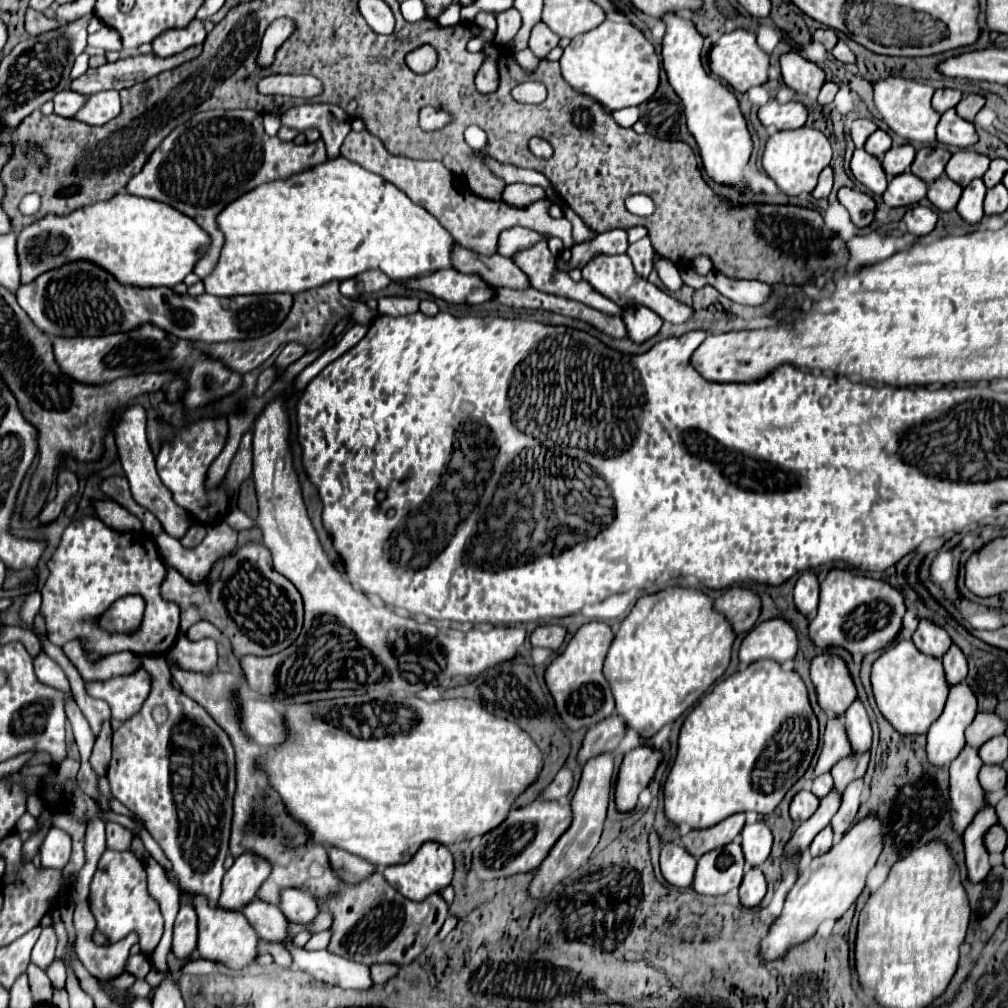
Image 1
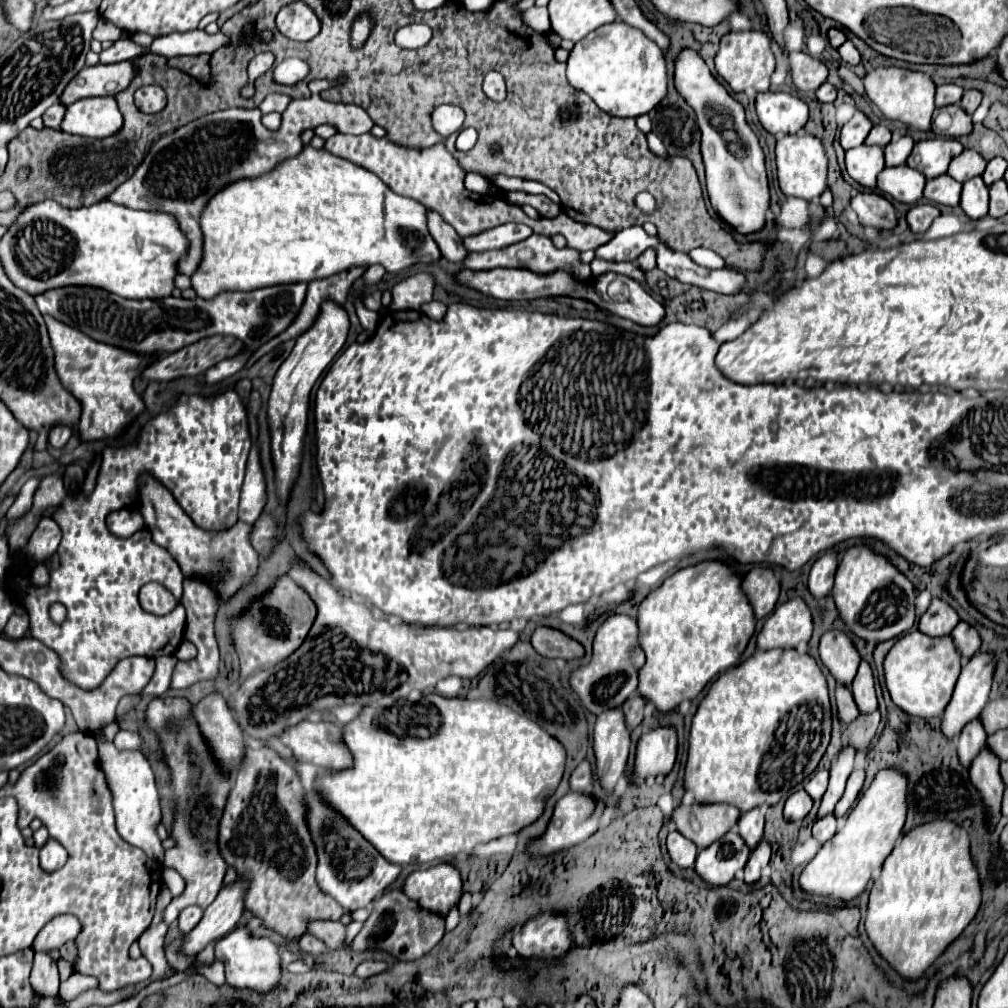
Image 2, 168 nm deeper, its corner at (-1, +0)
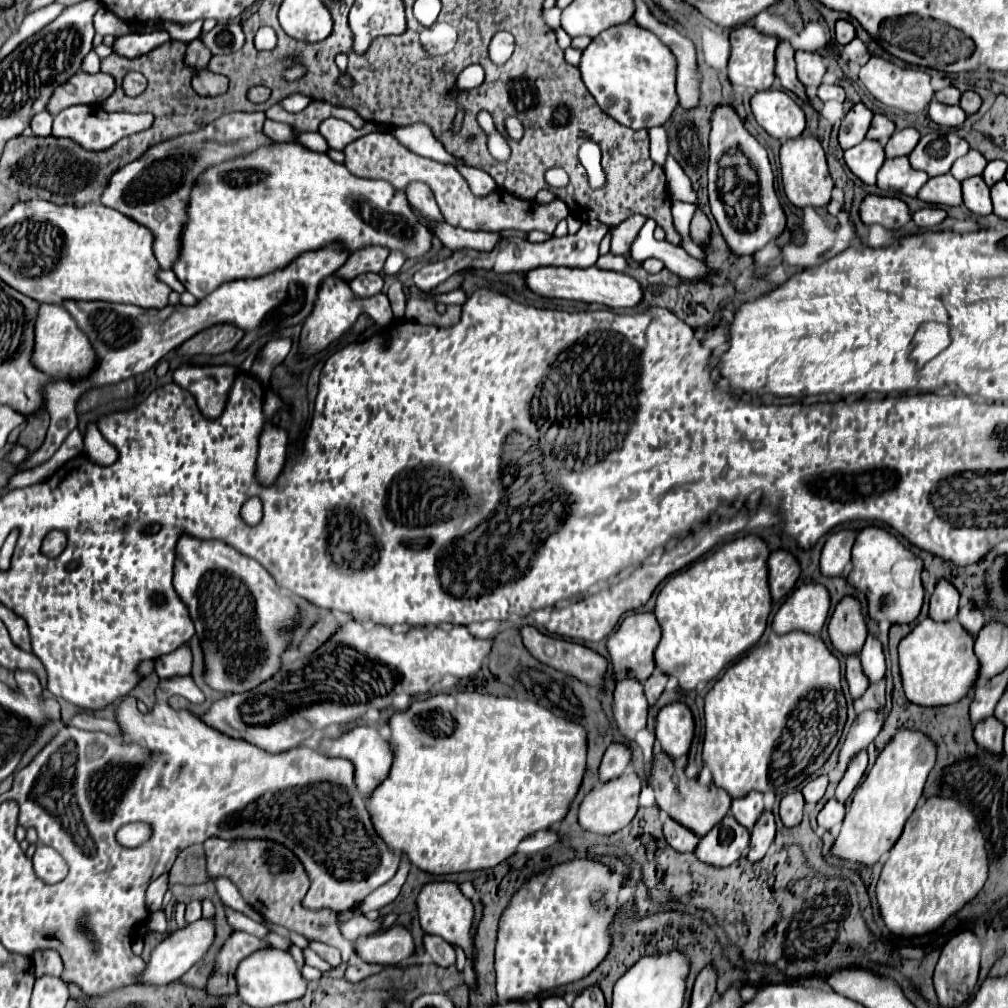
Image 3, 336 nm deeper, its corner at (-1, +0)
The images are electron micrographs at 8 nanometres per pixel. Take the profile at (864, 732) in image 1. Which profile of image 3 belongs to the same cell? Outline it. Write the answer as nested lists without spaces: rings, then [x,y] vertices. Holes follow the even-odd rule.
[[[874,636],[866,638],[866,644],[860,652],[860,662],[862,662],[862,672],[868,678],[870,686],[878,684],[884,678],[886,660],[884,660],[884,654],[882,654],[882,644]]]

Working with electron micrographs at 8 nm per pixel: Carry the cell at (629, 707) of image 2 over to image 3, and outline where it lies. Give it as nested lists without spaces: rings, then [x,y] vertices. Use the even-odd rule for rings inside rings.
[[[654,672],[654,674],[644,682],[644,696],[646,696],[646,700],[648,700],[648,706],[654,706],[654,704],[656,704],[656,700],[658,700],[658,696],[662,694],[666,682],[668,682],[668,678],[666,678],[664,674],[658,674],[658,672]]]

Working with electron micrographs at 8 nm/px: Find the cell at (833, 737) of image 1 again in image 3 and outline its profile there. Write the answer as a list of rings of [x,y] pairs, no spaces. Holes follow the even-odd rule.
[[[848,656],[848,660],[846,660],[846,684],[848,684],[852,700],[858,700],[868,688],[866,676],[860,670],[858,656]]]

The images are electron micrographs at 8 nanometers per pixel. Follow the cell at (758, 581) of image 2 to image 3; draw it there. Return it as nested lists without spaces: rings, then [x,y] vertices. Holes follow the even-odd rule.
[[[776,550],[770,554],[770,558],[768,558],[768,586],[770,586],[770,594],[772,594],[774,602],[784,598],[794,588],[798,574],[800,574],[800,568],[792,554],[788,554],[784,550]]]

